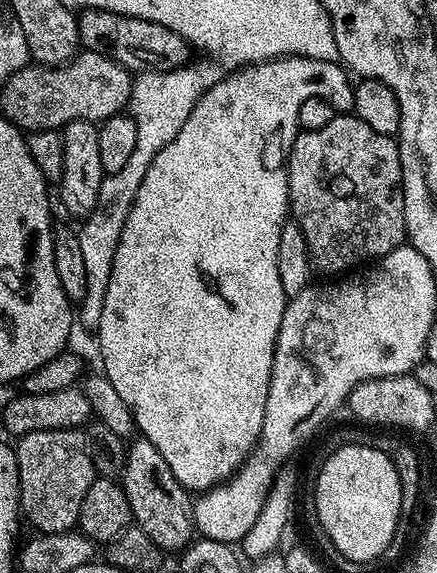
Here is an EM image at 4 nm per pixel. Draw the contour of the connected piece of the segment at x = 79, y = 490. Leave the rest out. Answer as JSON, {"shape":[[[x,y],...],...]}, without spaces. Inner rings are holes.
{"shape":[[[78,428],[32,432],[17,439],[16,449],[20,510],[25,521],[27,518],[33,529],[43,534],[75,529],[80,504],[84,504],[84,496],[96,477],[85,433]]]}

